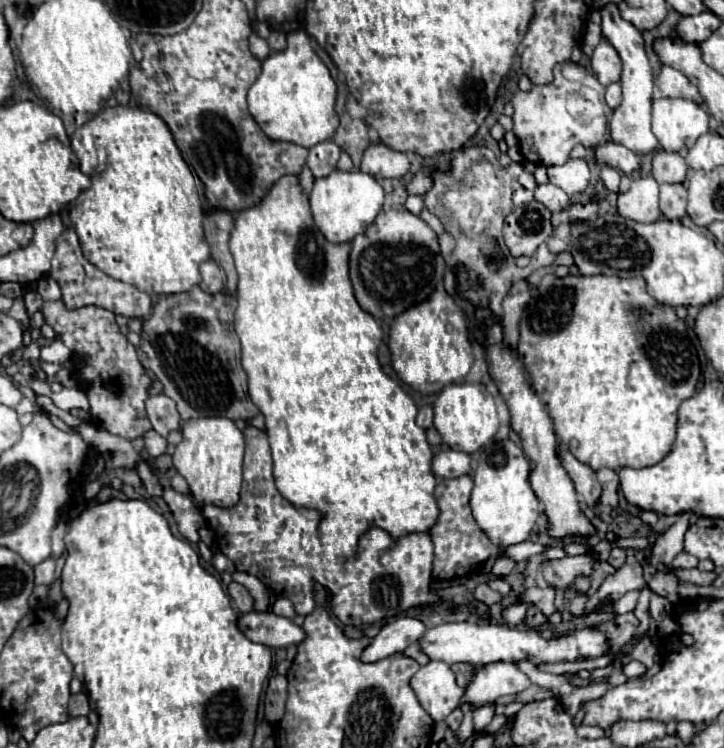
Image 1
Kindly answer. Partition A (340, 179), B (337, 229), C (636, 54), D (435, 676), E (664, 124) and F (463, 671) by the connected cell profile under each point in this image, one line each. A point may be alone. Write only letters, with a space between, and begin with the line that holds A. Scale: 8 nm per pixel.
A B
C
D
E
F

